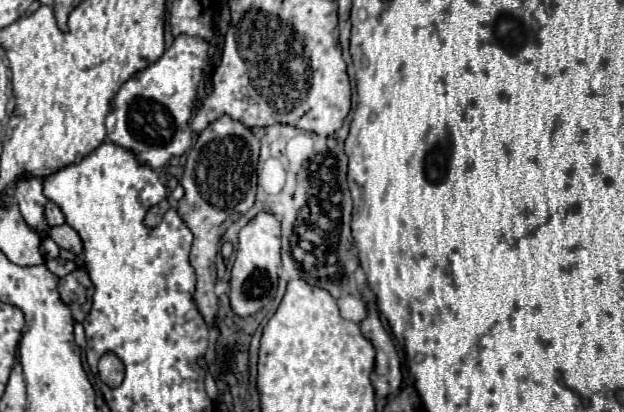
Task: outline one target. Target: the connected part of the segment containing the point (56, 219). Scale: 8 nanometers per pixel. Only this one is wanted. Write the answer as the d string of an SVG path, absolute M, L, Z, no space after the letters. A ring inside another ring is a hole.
M47 201L47 205L45 205L45 223L47 223L49 227L53 227L53 225L63 225L63 223L65 223L65 217L63 217L61 209L59 209L53 201Z

